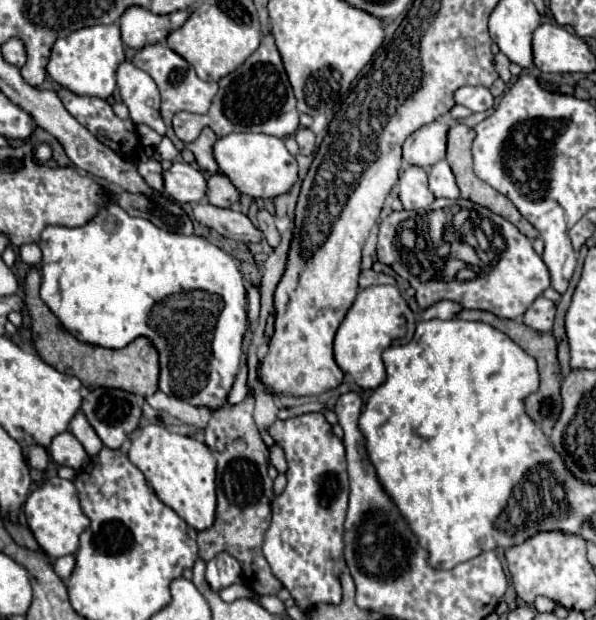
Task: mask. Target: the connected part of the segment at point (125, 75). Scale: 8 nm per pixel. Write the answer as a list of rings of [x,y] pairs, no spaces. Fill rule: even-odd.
[[[125,61],[117,69],[117,87],[123,103],[129,107],[131,121],[135,125],[143,123],[159,135],[165,135],[165,123],[159,115],[159,91],[153,77],[131,61]]]

